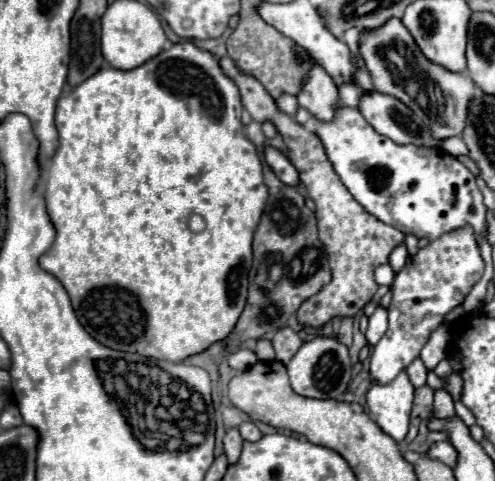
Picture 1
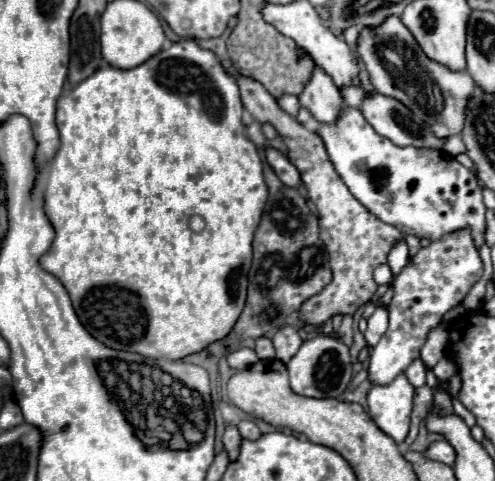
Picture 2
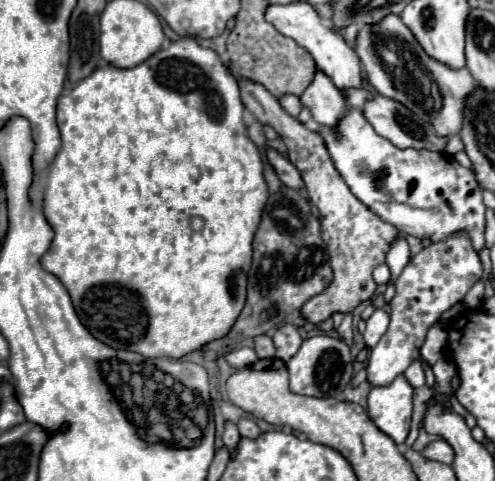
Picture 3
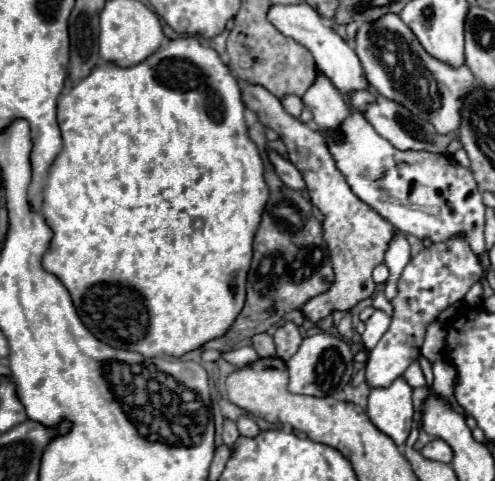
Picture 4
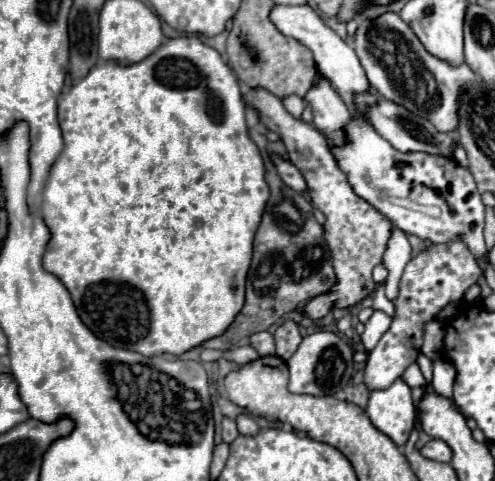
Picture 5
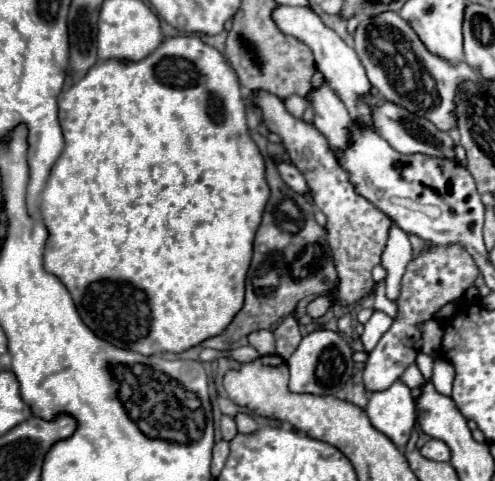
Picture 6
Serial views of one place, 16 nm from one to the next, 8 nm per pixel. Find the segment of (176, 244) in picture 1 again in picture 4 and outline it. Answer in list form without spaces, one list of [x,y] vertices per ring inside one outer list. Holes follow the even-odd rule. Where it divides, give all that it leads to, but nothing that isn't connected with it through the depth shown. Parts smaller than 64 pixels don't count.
[[[184,36],[170,40],[168,46],[162,46],[150,58],[132,68],[100,64],[68,94],[58,98],[58,126],[64,144],[48,170],[42,204],[42,214],[52,228],[54,238],[42,258],[42,266],[66,286],[82,324],[98,340],[110,344],[112,348],[126,348],[148,358],[180,358],[186,352],[198,350],[206,342],[224,336],[246,300],[246,274],[252,260],[252,238],[268,200],[268,186],[264,182],[260,152],[246,132],[244,102],[240,98],[238,80],[220,60],[218,52],[202,46],[196,36]]]

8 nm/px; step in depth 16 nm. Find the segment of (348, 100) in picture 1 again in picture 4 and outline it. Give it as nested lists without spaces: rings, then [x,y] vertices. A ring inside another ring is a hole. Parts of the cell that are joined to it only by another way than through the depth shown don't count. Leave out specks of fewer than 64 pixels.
[[[368,90],[353,91],[351,93],[350,103],[352,107],[361,110],[368,102],[373,102],[375,99],[376,96]]]

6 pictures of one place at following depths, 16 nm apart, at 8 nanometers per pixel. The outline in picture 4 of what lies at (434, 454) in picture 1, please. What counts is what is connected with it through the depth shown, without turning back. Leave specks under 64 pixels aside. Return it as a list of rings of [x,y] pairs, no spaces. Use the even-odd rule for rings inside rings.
[[[432,440],[430,444],[424,446],[422,456],[424,456],[424,458],[430,458],[430,460],[444,462],[444,464],[450,464],[454,452],[452,452],[452,448],[450,448],[444,440]]]

